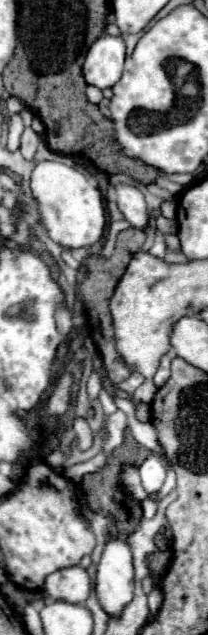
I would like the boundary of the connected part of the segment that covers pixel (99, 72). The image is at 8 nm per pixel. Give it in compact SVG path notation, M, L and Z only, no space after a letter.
M100 35L98 41L88 49L84 61L84 79L88 85L98 89L112 87L122 77L126 45L122 37Z

